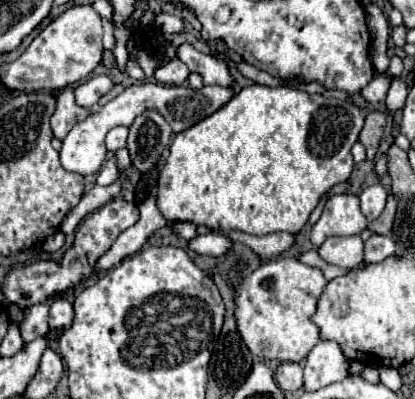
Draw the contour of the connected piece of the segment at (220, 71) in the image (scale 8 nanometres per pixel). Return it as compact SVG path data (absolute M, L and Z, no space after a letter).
M188 43L180 45L176 57L182 59L188 65L190 71L200 73L204 77L204 85L224 85L224 87L232 87L234 85L234 77L232 77L228 65L216 61L212 55L196 51Z

